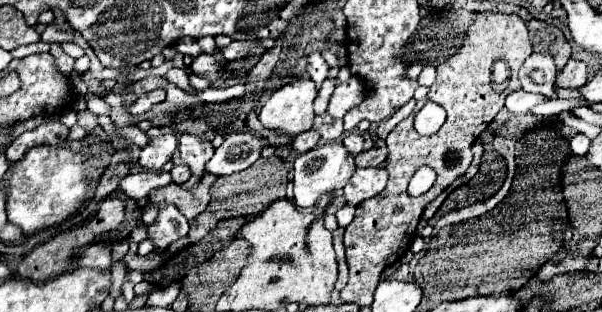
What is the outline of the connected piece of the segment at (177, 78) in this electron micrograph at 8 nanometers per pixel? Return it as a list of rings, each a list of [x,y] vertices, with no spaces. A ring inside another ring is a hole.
[[[170,69],[170,71],[164,75],[164,79],[174,83],[176,87],[180,87],[180,89],[184,89],[184,91],[194,93],[194,97],[198,97],[198,93],[190,87],[190,83],[188,83],[188,75],[186,75],[184,69]]]

